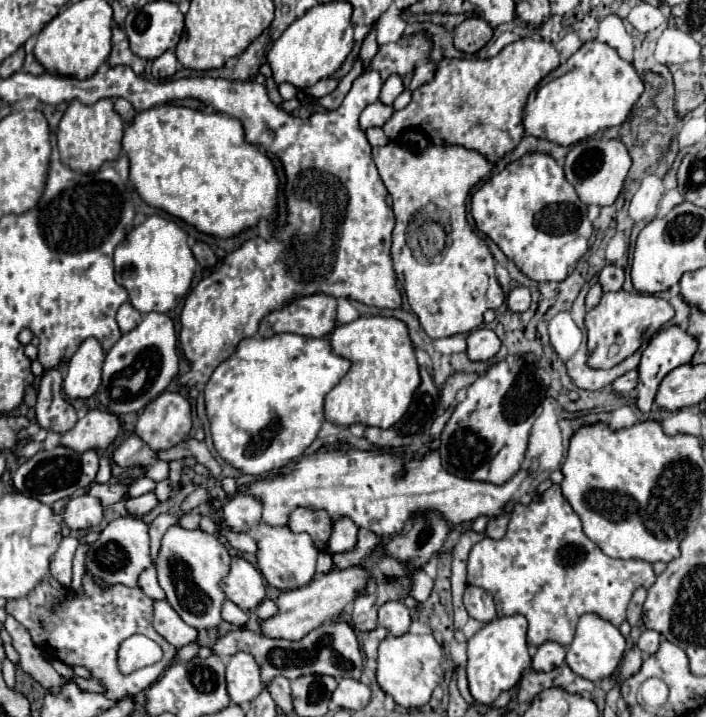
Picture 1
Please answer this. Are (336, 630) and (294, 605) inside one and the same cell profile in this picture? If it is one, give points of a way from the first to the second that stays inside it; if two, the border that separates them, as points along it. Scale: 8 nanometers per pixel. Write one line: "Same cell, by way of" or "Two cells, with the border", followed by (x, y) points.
Two cells, with the border (259, 632), (269, 638), (299, 641), (310, 631), (317, 629), (325, 622), (338, 619)

